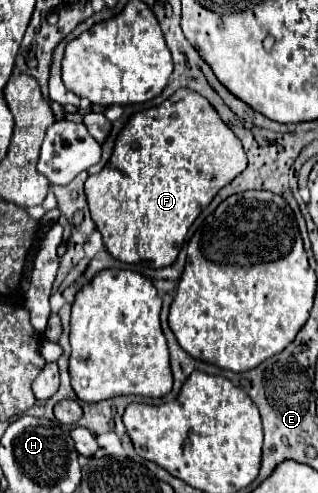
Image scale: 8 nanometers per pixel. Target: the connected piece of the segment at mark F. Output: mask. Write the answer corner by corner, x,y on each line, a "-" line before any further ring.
179,89
159,107
133,115
117,137
109,165
85,181
91,217
103,235
107,251
123,263
149,263
155,269
175,263
189,227
213,201
219,189
231,183
247,167
241,141
221,121
215,107
191,89

